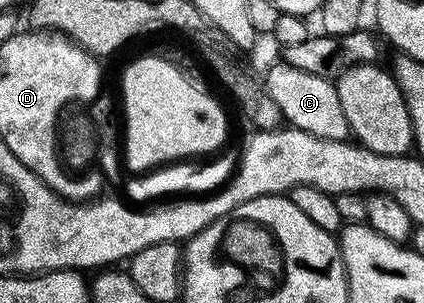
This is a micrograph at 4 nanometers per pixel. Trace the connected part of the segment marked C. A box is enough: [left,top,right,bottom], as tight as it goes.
[267,64,350,142]

